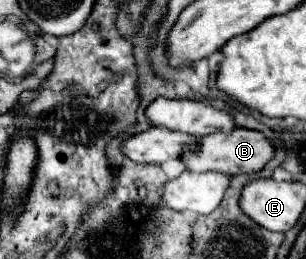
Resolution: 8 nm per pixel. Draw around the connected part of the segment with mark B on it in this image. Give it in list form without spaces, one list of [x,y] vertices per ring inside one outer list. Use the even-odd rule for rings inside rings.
[[[235,128],[229,134],[217,132],[217,134],[209,134],[203,136],[199,140],[197,152],[187,152],[183,156],[183,164],[187,164],[189,170],[193,172],[223,172],[223,174],[253,174],[253,172],[261,172],[275,156],[275,148],[271,144],[271,140],[257,132],[257,130],[247,130],[247,128]]]

